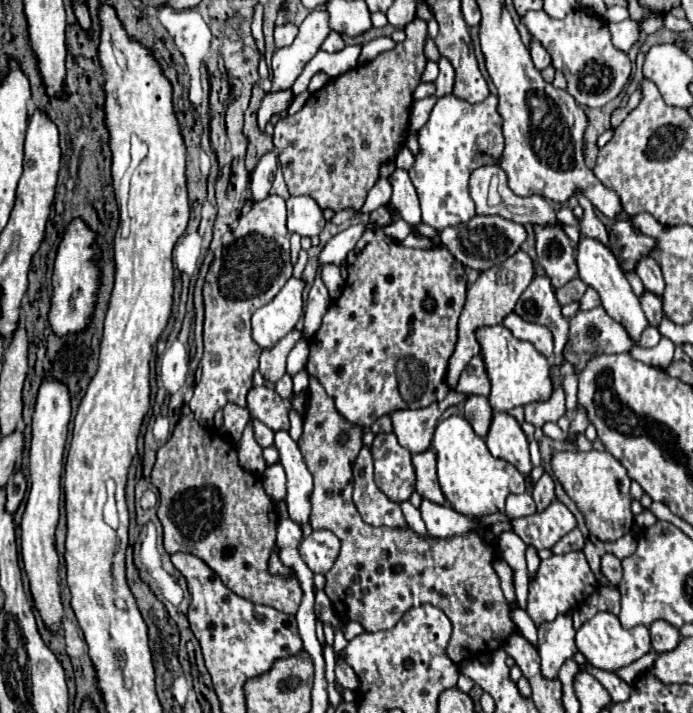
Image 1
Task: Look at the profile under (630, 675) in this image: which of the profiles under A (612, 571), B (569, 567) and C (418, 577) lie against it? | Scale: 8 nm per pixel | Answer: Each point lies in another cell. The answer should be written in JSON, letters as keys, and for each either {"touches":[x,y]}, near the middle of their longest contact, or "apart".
{"A":"apart","B":"apart","C":"apart"}

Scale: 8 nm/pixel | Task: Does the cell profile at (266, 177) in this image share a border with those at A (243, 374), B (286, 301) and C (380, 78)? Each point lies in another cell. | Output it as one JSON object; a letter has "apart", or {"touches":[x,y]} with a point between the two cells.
{"A":{"touches":[260,199]},"B":"apart","C":{"touches":[277,158]}}

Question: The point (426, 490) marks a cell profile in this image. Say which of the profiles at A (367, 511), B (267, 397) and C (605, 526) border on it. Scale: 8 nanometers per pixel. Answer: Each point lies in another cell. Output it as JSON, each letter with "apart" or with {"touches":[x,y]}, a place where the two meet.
{"A":"apart","B":"apart","C":"apart"}

